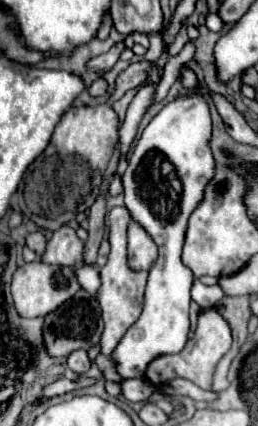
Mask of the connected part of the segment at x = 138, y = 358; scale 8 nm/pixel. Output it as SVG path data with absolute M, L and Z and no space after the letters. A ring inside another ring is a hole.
M193 92L167 104L143 130L137 146L129 154L129 166L123 174L125 208L131 218L151 234L159 256L149 270L143 314L121 338L113 352L117 370L123 378L145 374L147 364L161 354L177 354L187 344L189 304L193 274L183 264L183 238L195 206L203 202L207 182L215 176L215 160L209 148L211 116L207 98Z

